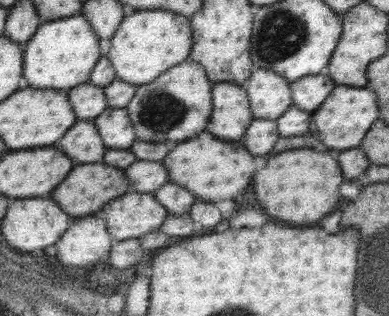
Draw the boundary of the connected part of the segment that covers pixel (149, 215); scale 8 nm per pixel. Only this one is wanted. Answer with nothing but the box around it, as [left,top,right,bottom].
[101,191,168,241]

